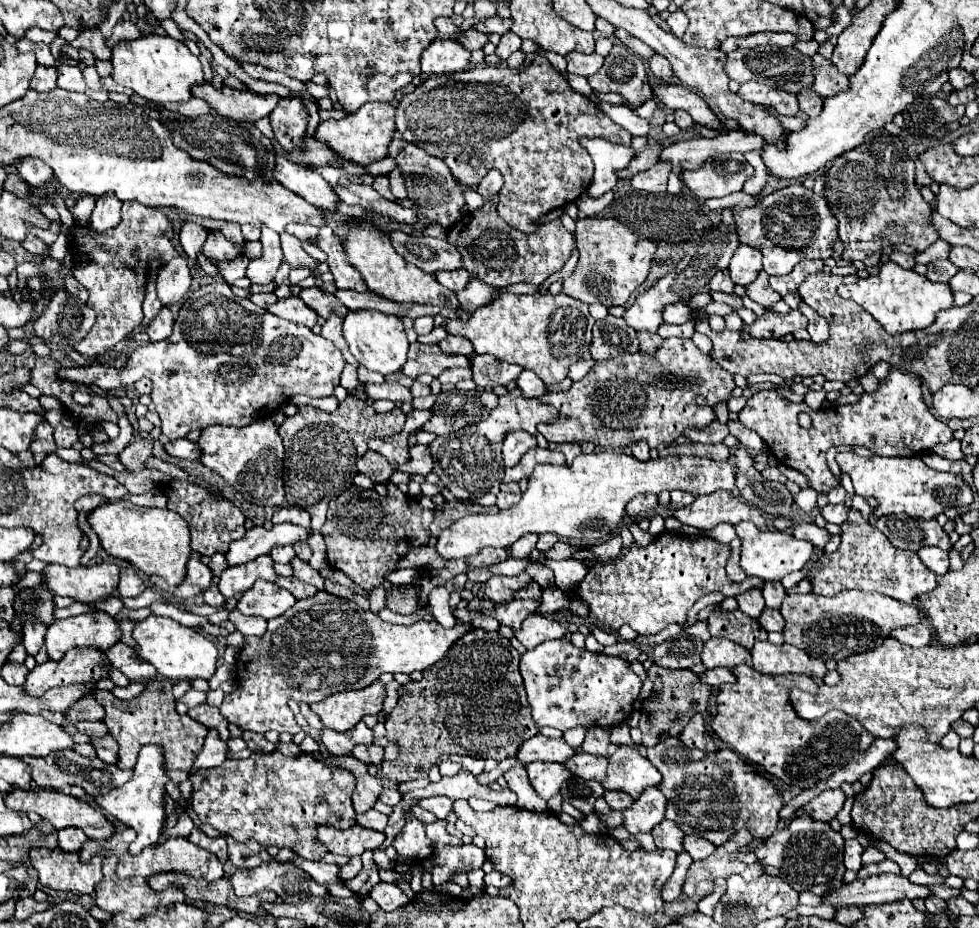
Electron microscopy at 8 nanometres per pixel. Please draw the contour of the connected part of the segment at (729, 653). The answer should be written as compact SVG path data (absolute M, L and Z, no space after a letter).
M715 636L705 642L701 660L705 668L717 668L717 666L735 668L739 664L751 666L749 650L745 650L743 646L737 646L729 638L715 638Z

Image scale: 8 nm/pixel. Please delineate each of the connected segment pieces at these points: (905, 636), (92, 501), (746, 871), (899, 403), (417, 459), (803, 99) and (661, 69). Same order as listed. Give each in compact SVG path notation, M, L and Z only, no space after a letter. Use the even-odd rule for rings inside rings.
M923 620L915 626L905 626L905 628L895 630L895 634L891 634L891 638L899 640L899 642L905 642L909 646L925 646L925 644L931 644L933 632L931 632L929 624Z
M89 494L89 496L81 496L81 498L75 502L75 508L77 508L77 512L89 514L89 512L95 510L97 506L101 506L103 502L105 502L103 496L99 496L99 494Z
M739 830L739 834L733 834L723 846L715 848L715 852L713 852L711 856L707 856L707 858L701 861L694 861L685 878L685 880L688 878L688 885L690 885L690 883L692 883L691 885L694 885L694 888L692 889L693 895L687 896L694 896L695 884L701 880L714 881L719 878L727 879L731 874L739 874L739 876L743 876L745 880L757 880L757 878L763 874L763 866L761 866L761 864L745 864L745 862L737 860L737 848L741 848L741 846L749 846L751 840L753 840L753 836L751 836L747 830Z
M891 368L889 376L879 382L879 388L873 394L863 394L857 404L845 406L811 410L805 402L793 404L781 398L775 390L761 390L747 400L745 410L739 412L739 422L763 438L779 464L799 470L809 478L811 488L825 494L839 484L825 462L825 452L831 446L865 446L879 456L917 456L939 442L949 442L953 434L951 428L937 420L925 406L921 380L915 374L905 374L897 368ZM799 412L807 412L813 418L809 430L799 426Z
M415 444L409 448L409 462L405 464L393 464L395 470L401 470L405 474L429 474L431 468L433 468L433 458L427 450L427 446L421 446L421 444Z
M801 90L797 100L799 100L800 109L807 116L817 116L819 110L823 108L823 98L819 94L815 94L813 90Z
M655 54L649 62L649 68L651 72L655 74L655 78L659 80L671 80L673 78L673 70L671 70L671 64L667 58L663 58L661 54Z

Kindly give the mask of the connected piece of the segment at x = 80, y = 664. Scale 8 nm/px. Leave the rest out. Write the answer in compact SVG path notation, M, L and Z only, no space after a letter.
M93 648L69 650L63 660L47 660L45 664L37 664L23 684L23 690L31 696L43 696L47 690L69 684L85 684L89 680L107 678L105 664L109 660L103 652Z

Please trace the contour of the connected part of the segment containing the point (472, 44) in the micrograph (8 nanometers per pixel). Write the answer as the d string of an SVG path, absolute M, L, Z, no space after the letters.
M469 28L469 30L465 30L465 32L461 32L461 34L457 36L457 42L459 42L463 48L467 48L467 50L481 50L481 48L487 44L487 40L489 40L487 34L477 32L477 30L473 30L473 28Z

